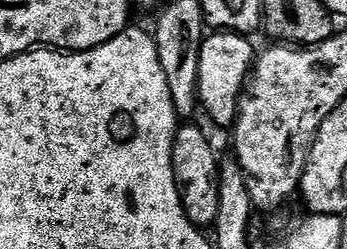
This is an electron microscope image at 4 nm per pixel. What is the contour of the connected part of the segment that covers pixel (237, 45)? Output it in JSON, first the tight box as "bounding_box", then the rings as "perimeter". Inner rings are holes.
{"bounding_box":[198,31,256,130],"perimeter":[[[214,31],[203,40],[200,47],[200,75],[198,79],[198,104],[220,128],[233,130],[238,117],[238,101],[242,97],[256,60],[256,48],[249,36],[240,33]]]}

